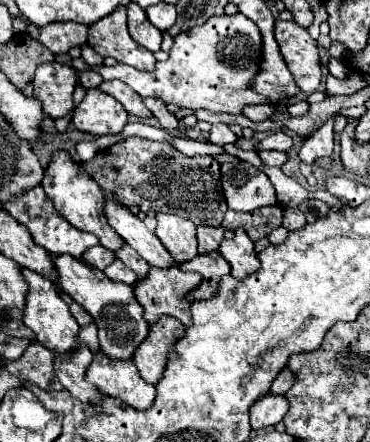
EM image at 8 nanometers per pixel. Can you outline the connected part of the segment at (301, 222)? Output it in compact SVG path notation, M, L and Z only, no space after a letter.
M284 208L284 222L282 226L286 230L300 230L306 226L306 218L300 208Z

